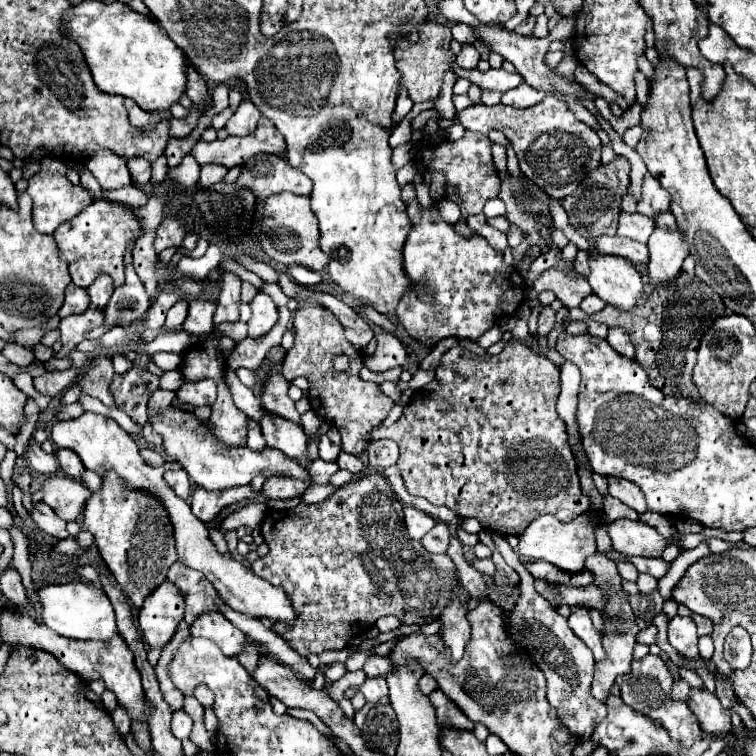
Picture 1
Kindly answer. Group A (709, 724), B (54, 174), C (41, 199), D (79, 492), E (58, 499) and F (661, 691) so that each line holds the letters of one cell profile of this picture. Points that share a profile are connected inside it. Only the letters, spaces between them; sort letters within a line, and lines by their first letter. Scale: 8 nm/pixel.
A
B C
D E
F

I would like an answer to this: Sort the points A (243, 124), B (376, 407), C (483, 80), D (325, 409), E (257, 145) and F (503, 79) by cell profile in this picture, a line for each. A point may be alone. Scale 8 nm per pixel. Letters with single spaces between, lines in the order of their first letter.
A
B D
C F
E

